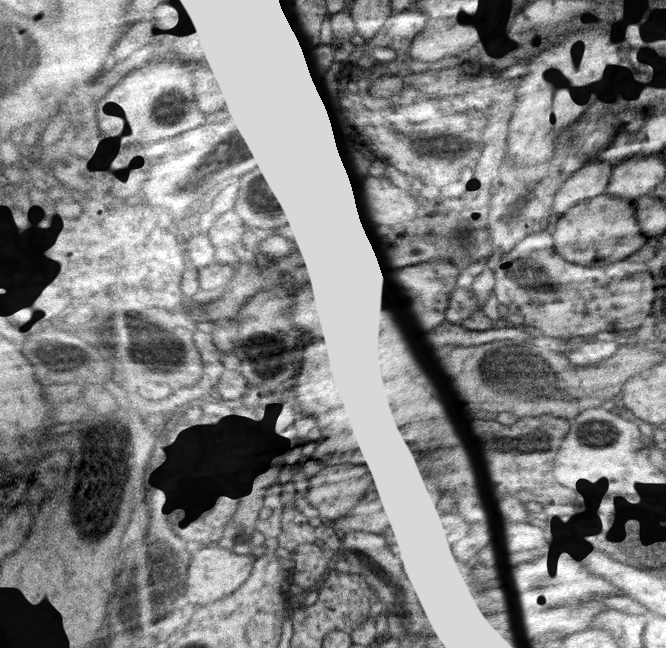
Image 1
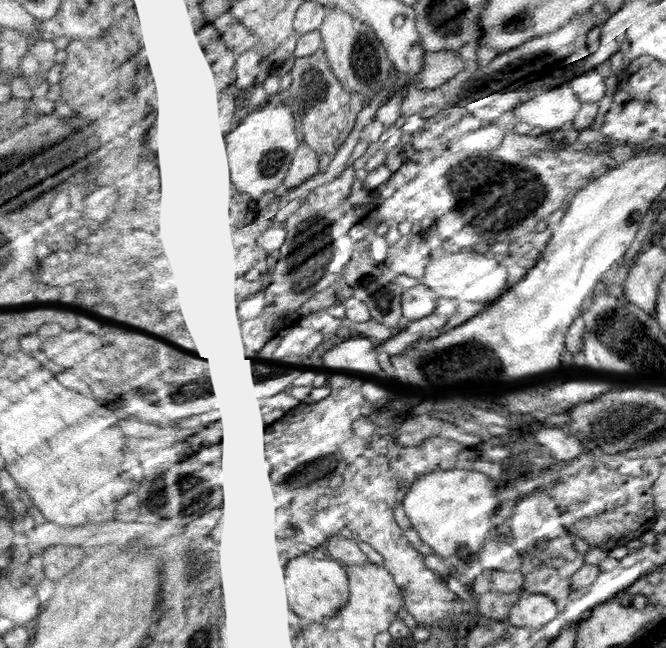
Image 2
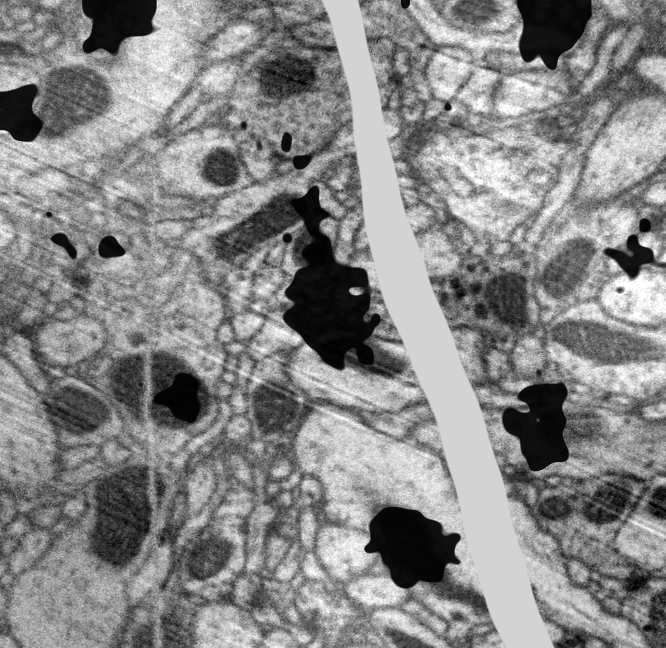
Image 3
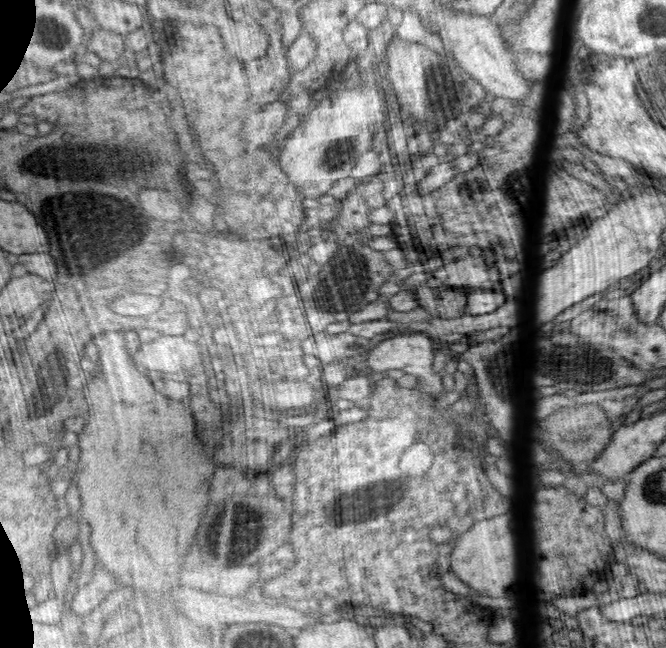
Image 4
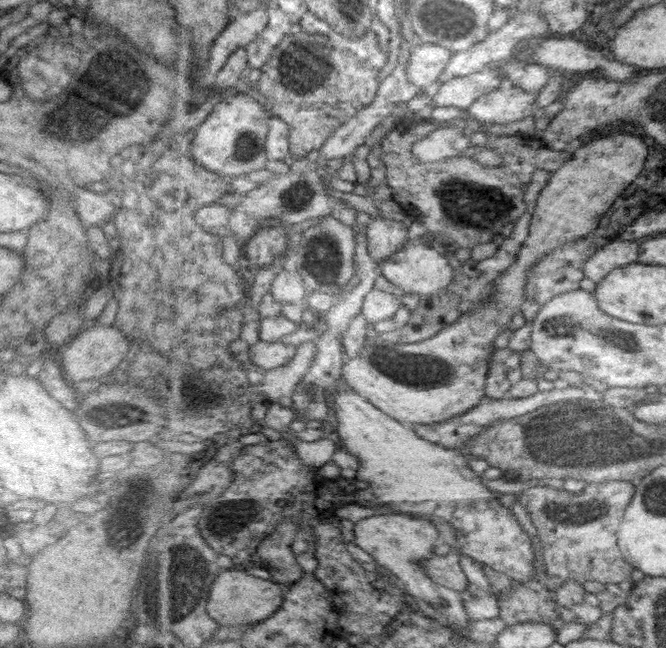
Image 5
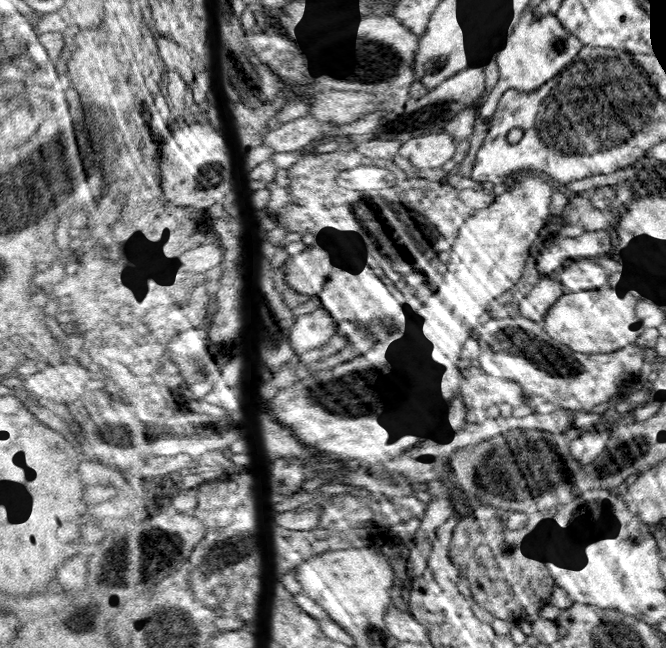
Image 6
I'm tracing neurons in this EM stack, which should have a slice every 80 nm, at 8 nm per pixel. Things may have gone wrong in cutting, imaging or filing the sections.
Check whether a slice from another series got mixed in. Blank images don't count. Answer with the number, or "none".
none

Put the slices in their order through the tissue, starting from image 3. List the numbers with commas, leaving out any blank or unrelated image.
3, 1, 5, 6, 2, 4

